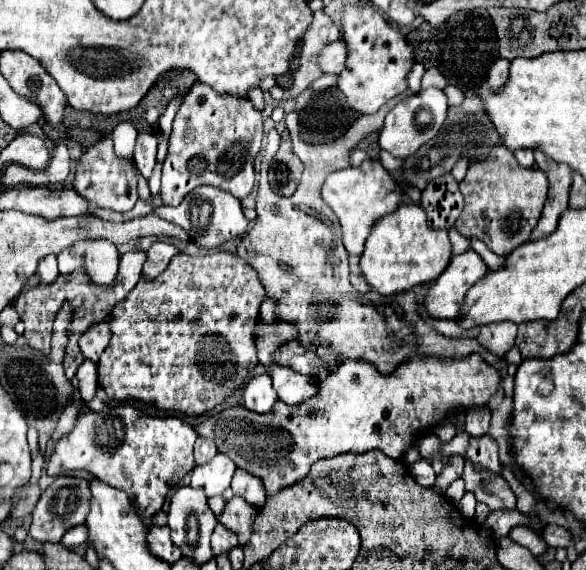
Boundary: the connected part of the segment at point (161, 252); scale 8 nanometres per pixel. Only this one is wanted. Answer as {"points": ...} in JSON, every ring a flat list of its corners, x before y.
{"points":[[153,243,151,249,147,251,143,277,153,279,157,273,163,273,175,253,179,253,179,251,171,243]]}

